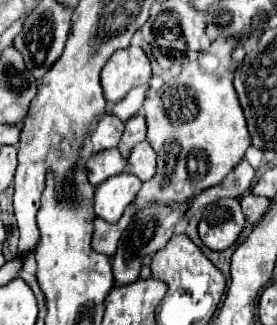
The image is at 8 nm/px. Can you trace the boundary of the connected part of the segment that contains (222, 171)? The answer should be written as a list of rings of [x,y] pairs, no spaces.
[[[218,37],[218,41],[196,55],[194,61],[186,63],[178,77],[146,97],[146,137],[158,155],[158,171],[150,181],[142,183],[138,197],[124,211],[118,223],[106,223],[96,217],[92,237],[94,251],[108,257],[114,255],[118,239],[138,207],[146,207],[152,201],[188,201],[194,197],[194,193],[218,185],[244,157],[244,151],[250,147],[250,135],[236,89],[232,85],[234,71],[238,69],[238,63],[232,59],[234,49],[234,41]]]

